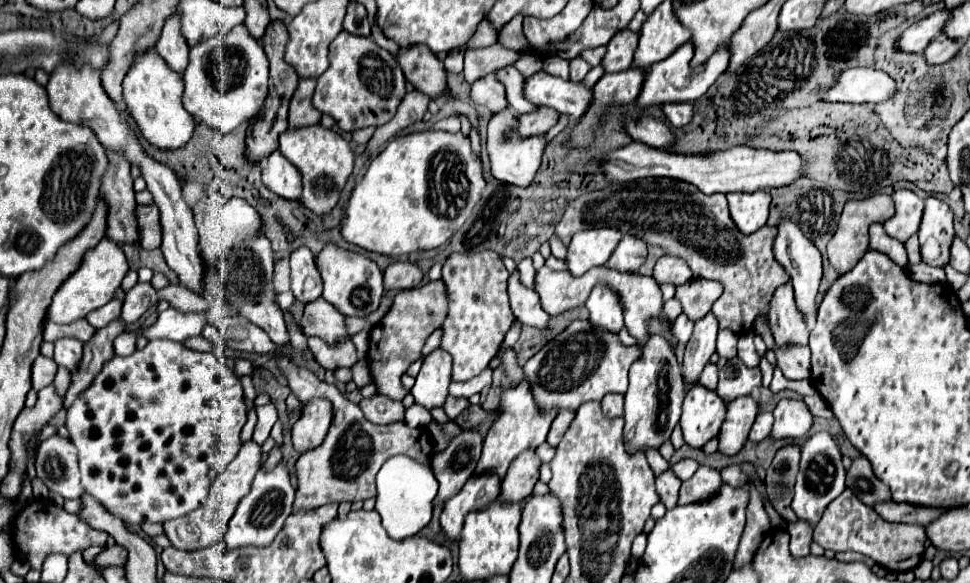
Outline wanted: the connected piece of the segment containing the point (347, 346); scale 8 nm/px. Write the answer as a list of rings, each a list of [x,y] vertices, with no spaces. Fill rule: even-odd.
[[[309,337],[307,343],[315,359],[325,369],[335,371],[337,367],[351,367],[353,363],[357,363],[357,353],[351,341],[345,341],[343,345],[327,345],[321,337]]]

